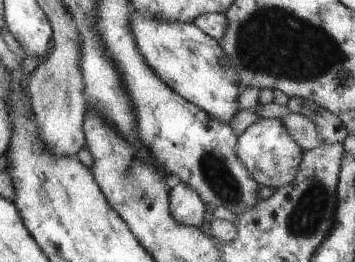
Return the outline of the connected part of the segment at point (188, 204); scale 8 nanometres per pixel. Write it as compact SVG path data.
M174 181L169 191L171 218L179 224L199 228L204 224L207 206L200 194L188 184Z

